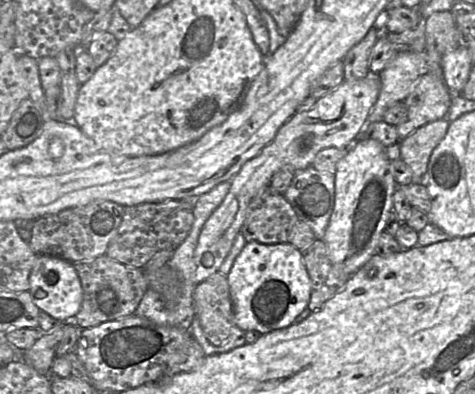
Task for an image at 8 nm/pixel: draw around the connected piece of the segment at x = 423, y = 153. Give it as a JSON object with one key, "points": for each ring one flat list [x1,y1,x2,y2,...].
{"points":[[447,118,430,122,402,139,400,159,410,168,412,183,424,183,431,153,445,136,449,123]]}

